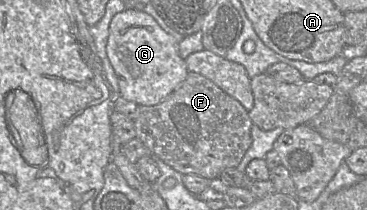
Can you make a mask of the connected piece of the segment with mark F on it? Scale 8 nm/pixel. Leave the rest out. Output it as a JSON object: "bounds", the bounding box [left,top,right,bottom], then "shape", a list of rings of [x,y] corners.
{"bounds":[134,72,253,180],"shape":[[[189,72],[185,80],[163,101],[153,106],[138,105],[134,119],[136,137],[152,153],[181,174],[196,174],[209,180],[227,168],[236,168],[252,143],[253,125],[242,104],[201,74]]]}

